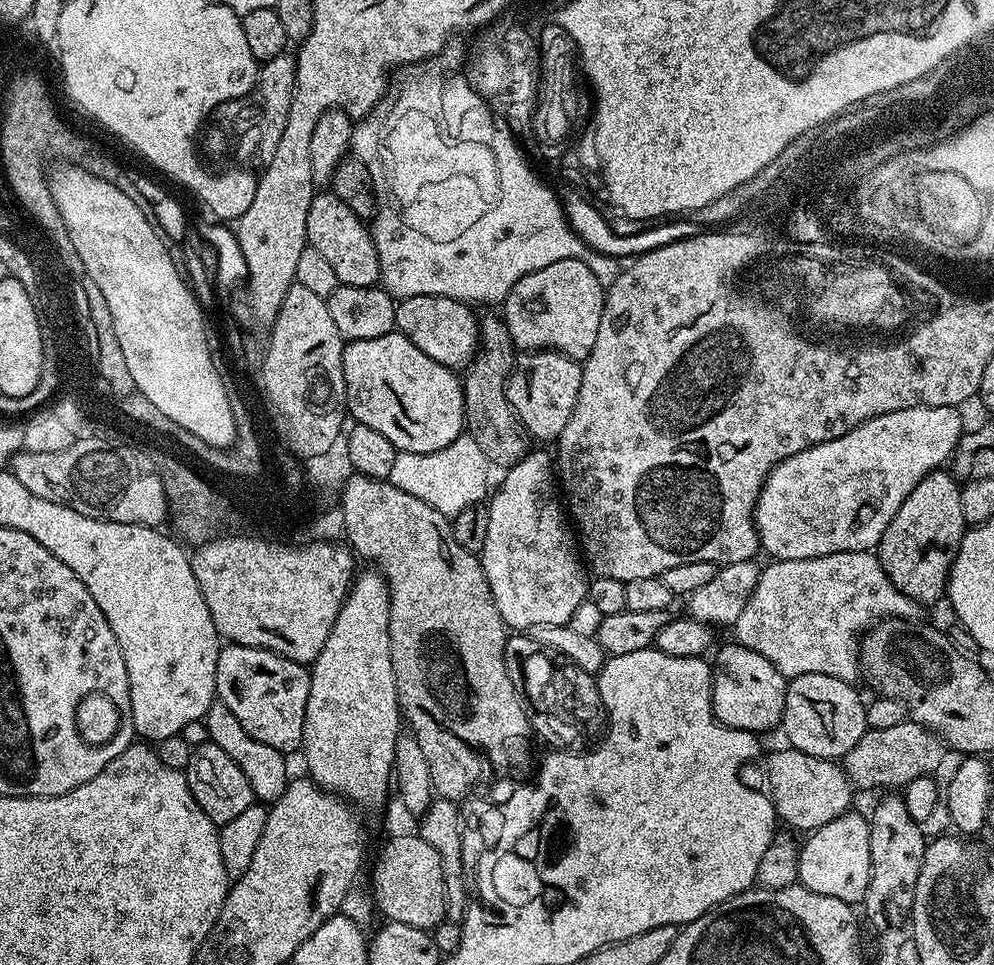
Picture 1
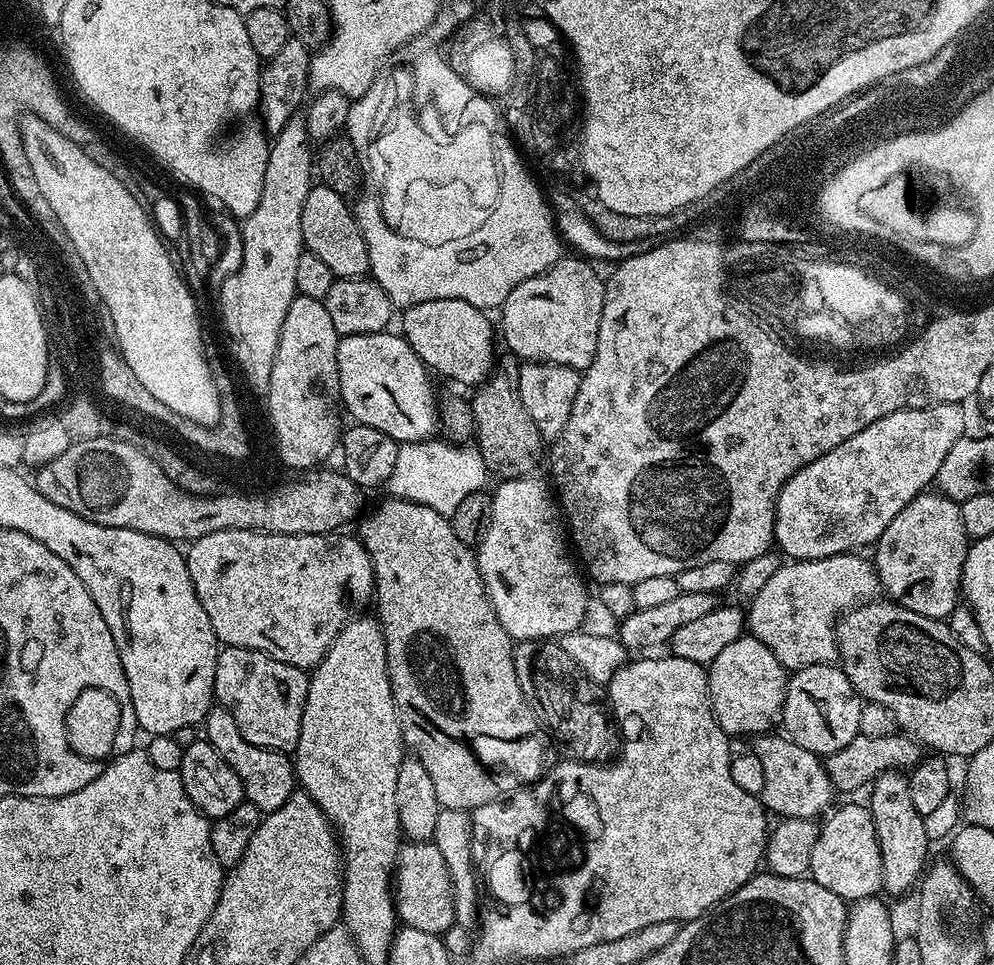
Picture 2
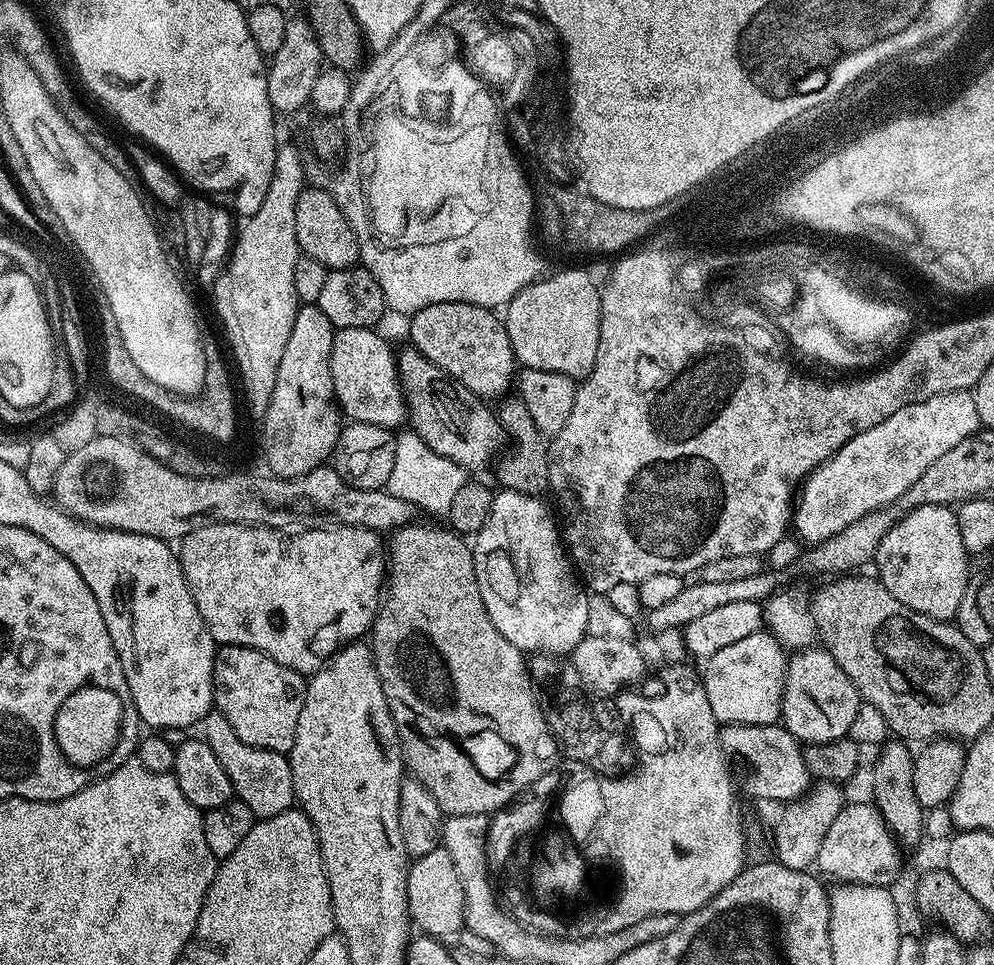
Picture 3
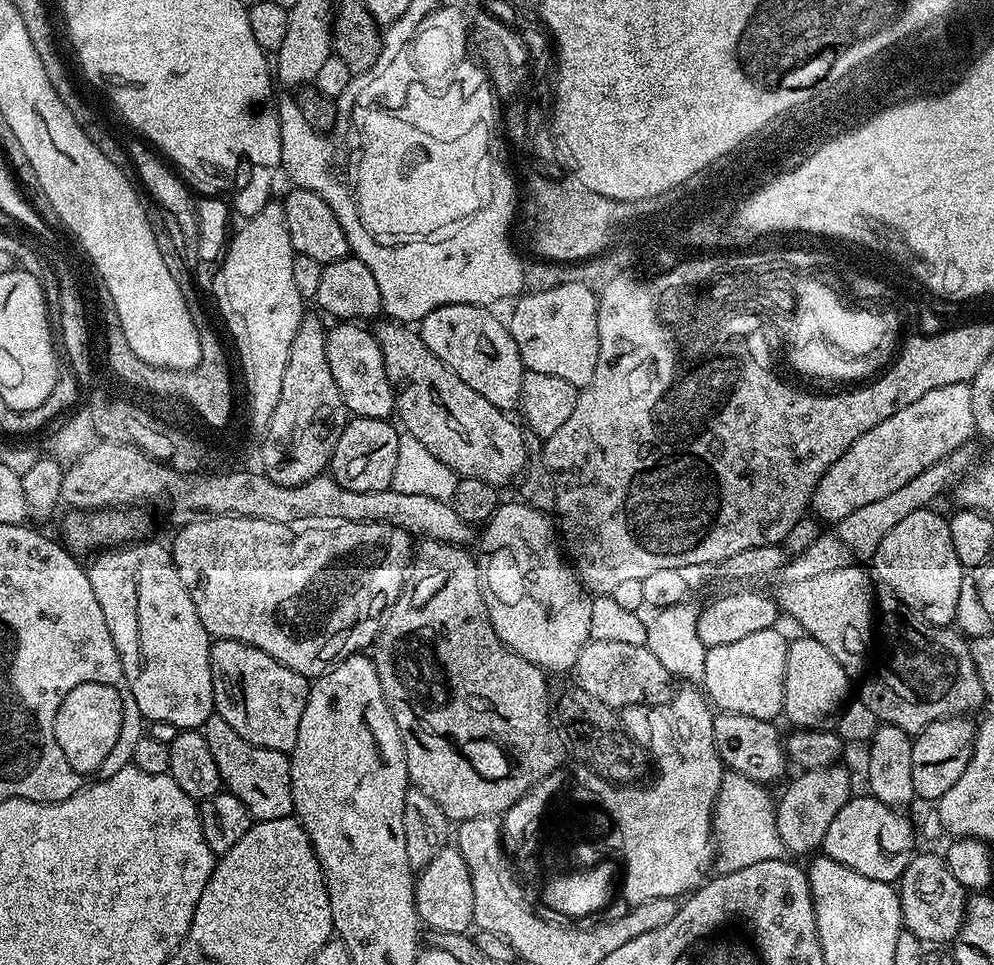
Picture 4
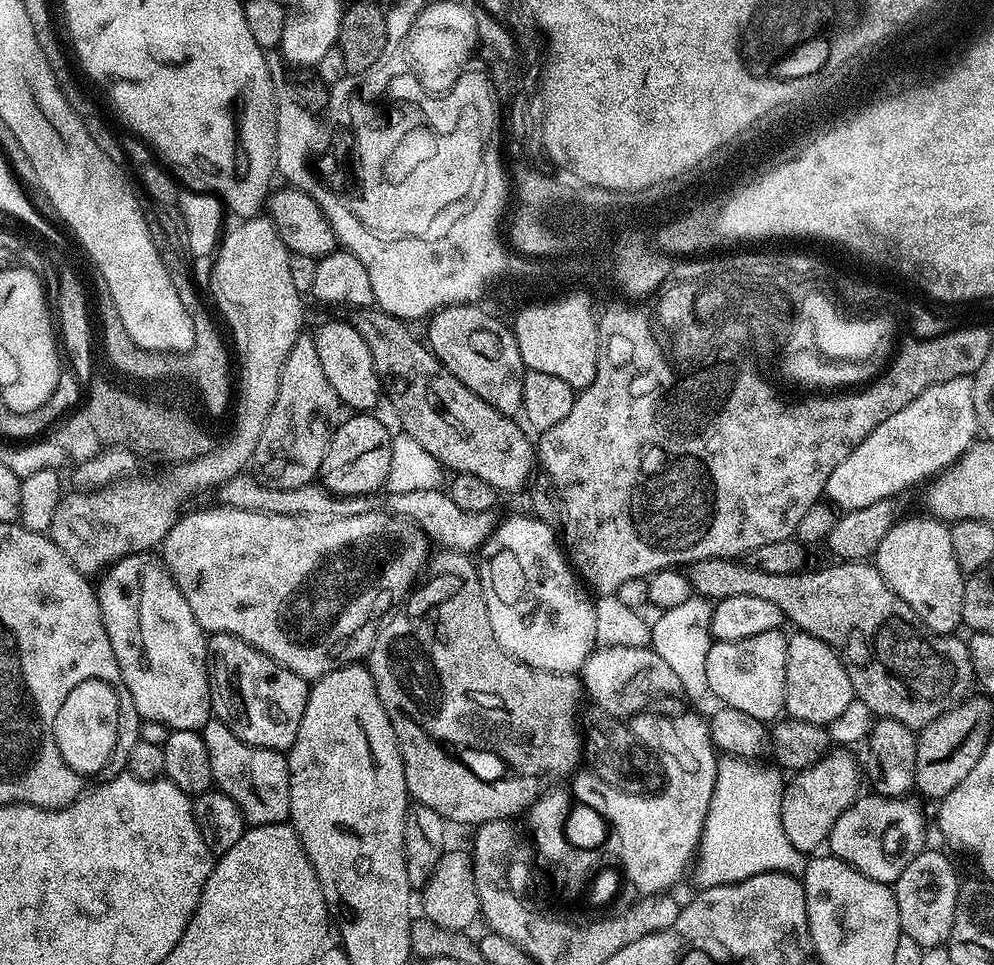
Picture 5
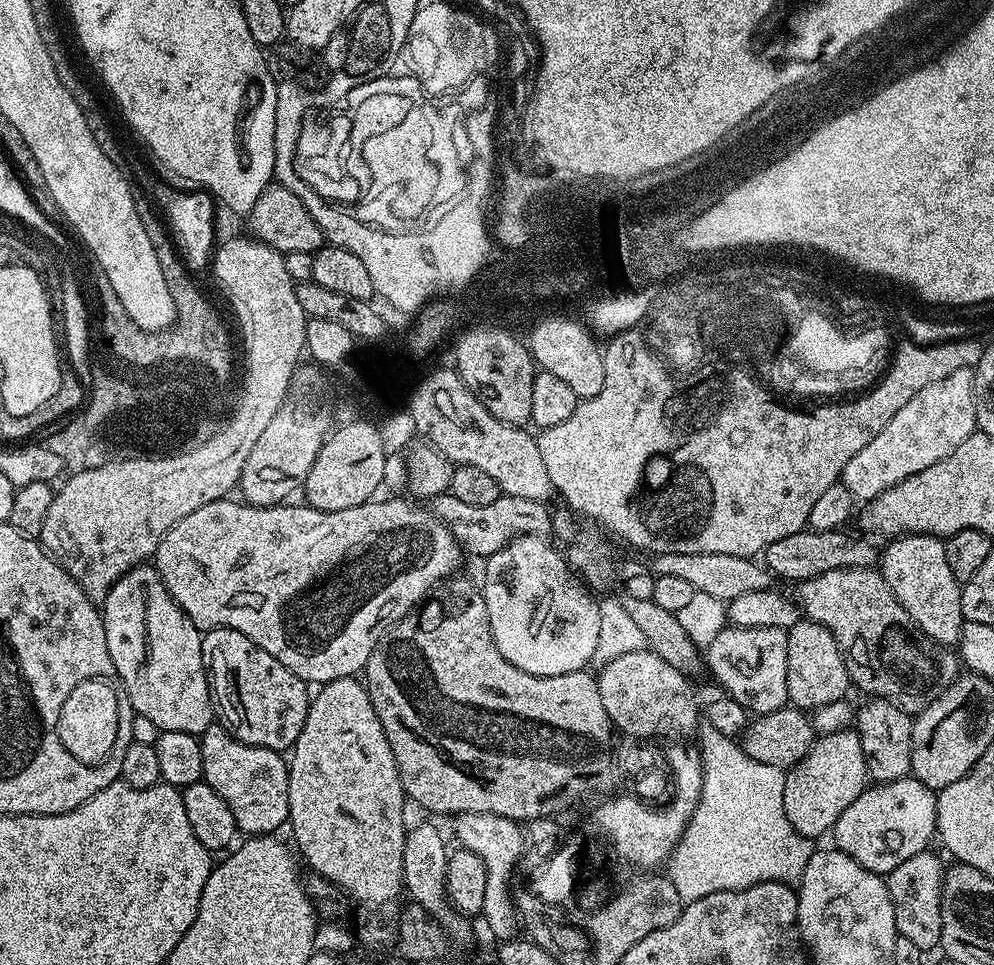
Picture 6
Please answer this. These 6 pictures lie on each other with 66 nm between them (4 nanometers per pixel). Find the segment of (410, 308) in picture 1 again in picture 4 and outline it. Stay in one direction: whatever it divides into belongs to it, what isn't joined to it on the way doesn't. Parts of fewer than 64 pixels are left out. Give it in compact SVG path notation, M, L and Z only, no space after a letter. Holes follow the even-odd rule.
M447 304L441 308L433 308L430 314L422 317L418 324L418 331L422 342L426 342L435 356L444 363L470 390L482 394L486 402L490 402L495 408L512 410L520 403L522 394L522 378L525 374L525 366L518 354L518 346L514 338L508 332L508 325L503 319L491 316L487 307L479 304Z

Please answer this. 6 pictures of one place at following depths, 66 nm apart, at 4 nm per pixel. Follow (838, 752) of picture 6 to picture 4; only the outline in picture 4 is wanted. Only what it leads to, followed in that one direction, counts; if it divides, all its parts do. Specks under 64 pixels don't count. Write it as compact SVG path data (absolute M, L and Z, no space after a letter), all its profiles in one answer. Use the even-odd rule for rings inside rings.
M837 762L828 768L801 771L797 780L789 782L788 789L781 794L780 800L778 796L774 804L776 825L789 853L815 853L823 845L826 830L830 830L830 822L834 822L838 810L842 810L842 806L846 806L846 802L852 799L852 776L842 765L843 763Z

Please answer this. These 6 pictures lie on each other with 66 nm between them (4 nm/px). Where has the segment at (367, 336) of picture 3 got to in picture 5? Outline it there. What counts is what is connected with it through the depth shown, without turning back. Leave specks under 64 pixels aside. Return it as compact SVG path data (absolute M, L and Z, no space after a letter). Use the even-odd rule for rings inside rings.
M347 319L328 320L317 326L314 339L318 362L322 362L322 371L326 373L326 378L330 378L330 386L334 386L334 394L338 394L341 405L360 414L375 409L372 407L379 402L380 392L382 396L382 377L376 373L370 358L370 346L366 346L362 334L358 334Z

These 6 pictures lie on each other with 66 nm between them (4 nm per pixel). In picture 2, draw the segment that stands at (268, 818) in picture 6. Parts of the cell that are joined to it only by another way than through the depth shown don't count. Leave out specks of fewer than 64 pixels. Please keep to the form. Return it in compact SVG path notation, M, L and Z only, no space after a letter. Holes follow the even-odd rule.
M213 706L208 709L202 721L202 736L210 746L214 746L214 750L218 750L218 754L222 754L230 770L238 774L245 801L258 806L261 814L278 810L278 806L286 803L293 792L297 791L298 781L293 761L283 752L275 752L246 742L246 738L242 738L242 730L238 730L234 718L225 708Z

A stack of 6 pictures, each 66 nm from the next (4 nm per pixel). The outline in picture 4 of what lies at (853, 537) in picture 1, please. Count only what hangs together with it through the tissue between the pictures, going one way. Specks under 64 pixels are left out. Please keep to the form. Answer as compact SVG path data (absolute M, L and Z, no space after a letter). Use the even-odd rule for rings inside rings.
M971 383L930 390L922 394L918 402L910 402L910 406L886 418L886 422L878 422L878 426L856 439L854 446L850 446L850 450L846 450L846 454L842 454L821 478L811 507L814 512L816 508L815 515L821 521L828 520L824 522L846 518L846 514L858 510L858 506L867 506L870 502L878 502L878 498L886 498L886 494L894 494L898 486L906 486L910 478L922 474L954 449L969 443L975 432Z

